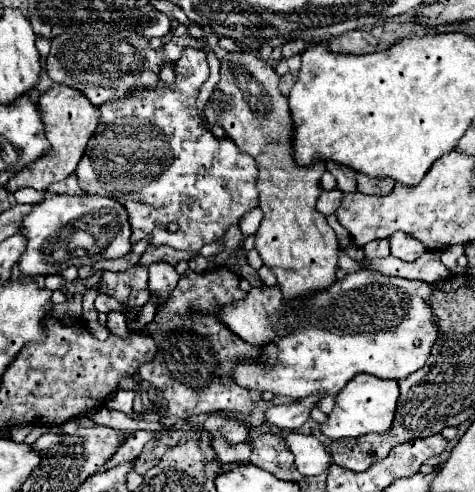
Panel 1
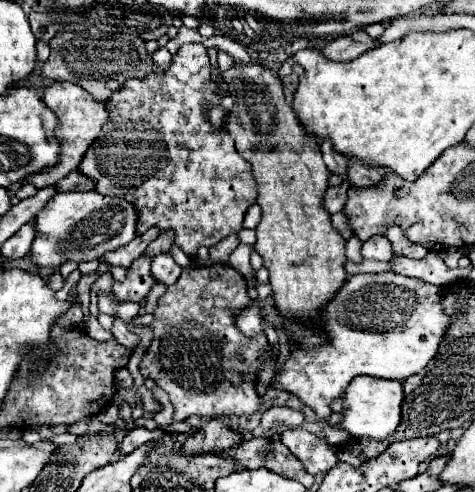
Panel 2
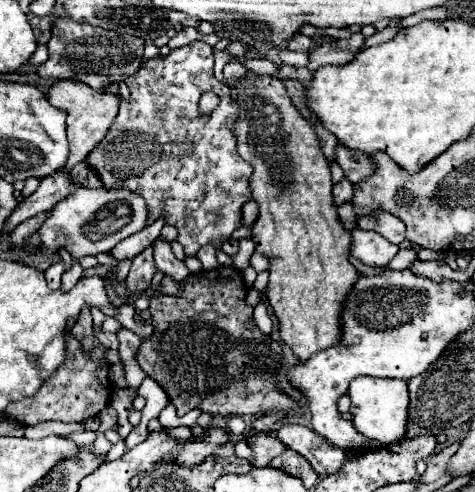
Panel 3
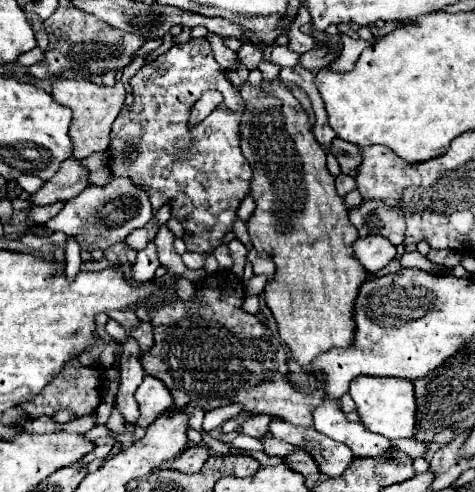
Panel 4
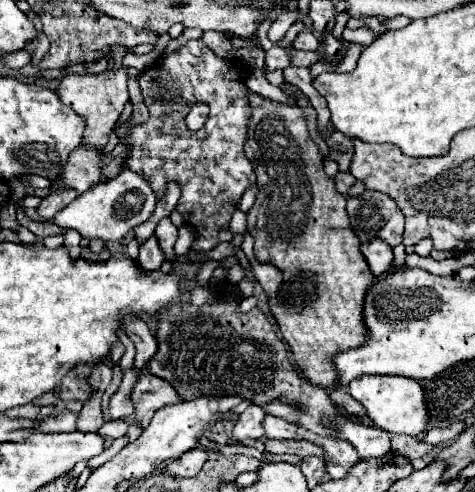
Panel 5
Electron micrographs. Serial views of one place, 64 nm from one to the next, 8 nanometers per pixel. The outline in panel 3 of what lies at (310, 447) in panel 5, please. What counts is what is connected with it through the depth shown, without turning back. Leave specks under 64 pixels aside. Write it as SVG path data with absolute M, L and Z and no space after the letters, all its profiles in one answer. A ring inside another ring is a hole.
M248 438L250 448L254 450L254 458L250 458L250 462L260 468L260 466L268 466L272 458L280 456L288 446L280 444L278 438Z

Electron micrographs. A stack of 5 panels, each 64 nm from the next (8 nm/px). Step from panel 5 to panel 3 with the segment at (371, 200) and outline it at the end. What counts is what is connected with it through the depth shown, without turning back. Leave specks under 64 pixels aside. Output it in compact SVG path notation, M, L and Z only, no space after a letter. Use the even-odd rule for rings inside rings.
M376 208L372 214L364 214L364 216L356 218L356 228L374 230L374 232L382 234L384 238L388 238L392 244L400 244L406 234L404 222L398 216L386 212L384 208Z

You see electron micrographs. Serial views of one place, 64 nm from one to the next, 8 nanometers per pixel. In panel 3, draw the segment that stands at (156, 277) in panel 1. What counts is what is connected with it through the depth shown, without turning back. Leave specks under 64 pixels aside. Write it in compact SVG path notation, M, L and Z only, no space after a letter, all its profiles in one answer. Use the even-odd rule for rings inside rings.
M162 236L156 238L154 242L154 260L156 260L156 268L162 270L166 276L174 278L174 280L184 280L190 276L190 270L186 268L184 262L180 262L170 248L170 242L164 240Z

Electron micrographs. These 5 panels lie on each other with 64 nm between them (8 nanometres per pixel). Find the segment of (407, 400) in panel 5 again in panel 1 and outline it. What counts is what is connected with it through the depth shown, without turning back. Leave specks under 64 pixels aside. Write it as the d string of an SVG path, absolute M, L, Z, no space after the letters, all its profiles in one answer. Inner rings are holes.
M358 374L336 396L336 406L330 412L328 422L322 424L320 428L332 440L358 438L362 434L386 434L392 428L398 398L400 398L400 388L396 380L384 380L384 378L374 378L370 374Z

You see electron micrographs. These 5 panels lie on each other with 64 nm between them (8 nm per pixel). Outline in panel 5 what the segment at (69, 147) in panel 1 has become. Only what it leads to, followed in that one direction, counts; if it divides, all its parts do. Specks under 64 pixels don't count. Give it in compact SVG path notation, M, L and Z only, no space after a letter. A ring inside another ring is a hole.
M120 66L118 70L104 70L100 74L68 74L62 78L58 88L60 100L86 118L86 132L82 144L96 144L98 148L106 146L108 136L128 102L128 80L128 66Z

